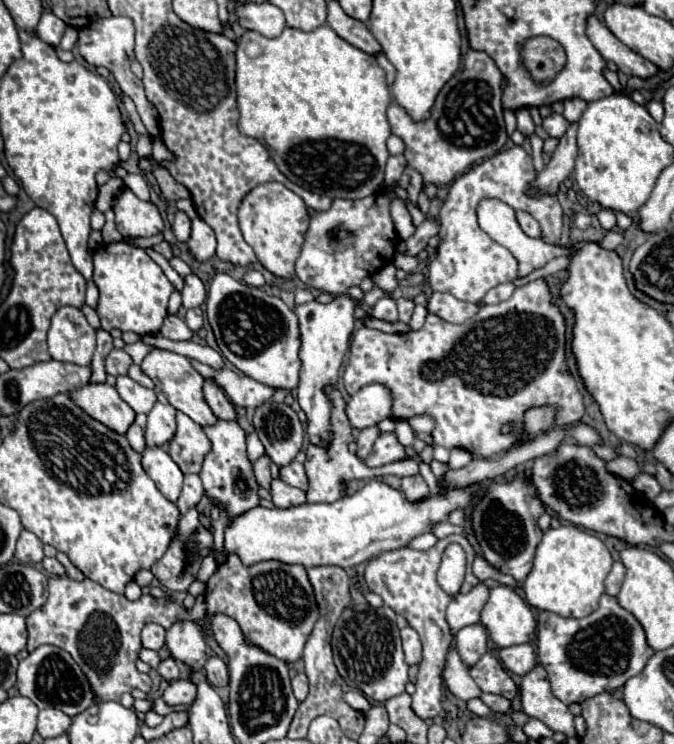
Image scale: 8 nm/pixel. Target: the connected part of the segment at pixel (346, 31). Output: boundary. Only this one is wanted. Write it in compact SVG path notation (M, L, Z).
M329 2L327 4L327 26L335 30L337 36L353 44L355 48L367 52L367 54L377 54L381 52L379 42L373 38L369 26L357 18L351 18L349 14L343 12L339 2Z

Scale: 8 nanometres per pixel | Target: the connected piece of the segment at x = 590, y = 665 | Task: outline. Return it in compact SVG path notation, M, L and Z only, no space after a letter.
M607 594L601 596L599 608L585 618L563 618L553 612L537 616L537 660L549 674L553 694L565 704L583 702L603 690L615 692L639 674L653 654L639 620Z

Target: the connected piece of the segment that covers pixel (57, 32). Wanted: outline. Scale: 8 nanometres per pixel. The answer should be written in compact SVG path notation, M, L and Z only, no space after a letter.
M45 12L45 14L41 16L37 28L35 28L35 34L37 34L43 42L47 42L47 44L59 46L59 40L61 40L65 28L67 28L67 26L65 26L63 20L59 20L53 12Z

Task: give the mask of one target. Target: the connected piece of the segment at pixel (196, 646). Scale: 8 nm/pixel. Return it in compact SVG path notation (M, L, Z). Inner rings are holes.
M177 620L167 630L167 646L175 660L181 660L191 668L203 668L207 644L195 622Z

